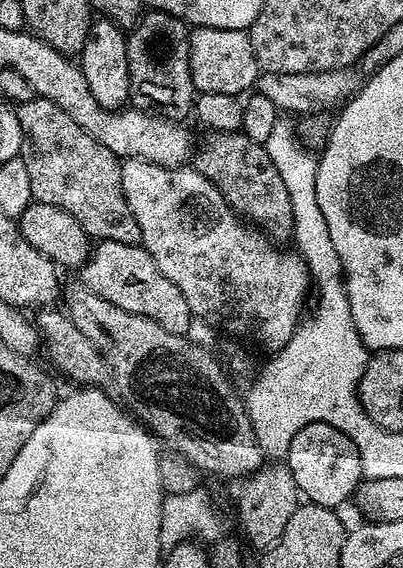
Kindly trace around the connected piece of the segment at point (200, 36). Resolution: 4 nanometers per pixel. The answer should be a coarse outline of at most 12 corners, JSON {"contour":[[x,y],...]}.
{"contour":[[193,27],[198,94],[242,96],[260,63],[246,30]]}

